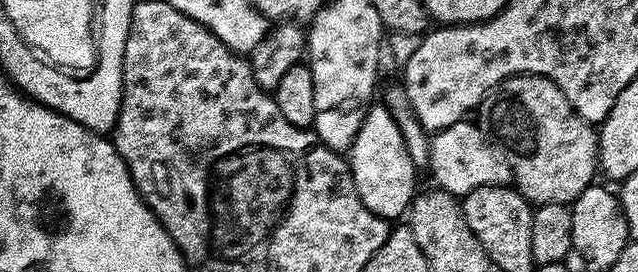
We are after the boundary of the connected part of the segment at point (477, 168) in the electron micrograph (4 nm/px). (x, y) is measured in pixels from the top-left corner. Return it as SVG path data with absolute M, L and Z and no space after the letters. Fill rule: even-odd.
M462 120L447 128L436 131L429 140L428 171L433 172L433 178L440 189L454 196L464 196L475 192L475 188L484 186L507 186L512 183L513 173L504 153L491 141L488 133L476 121Z

